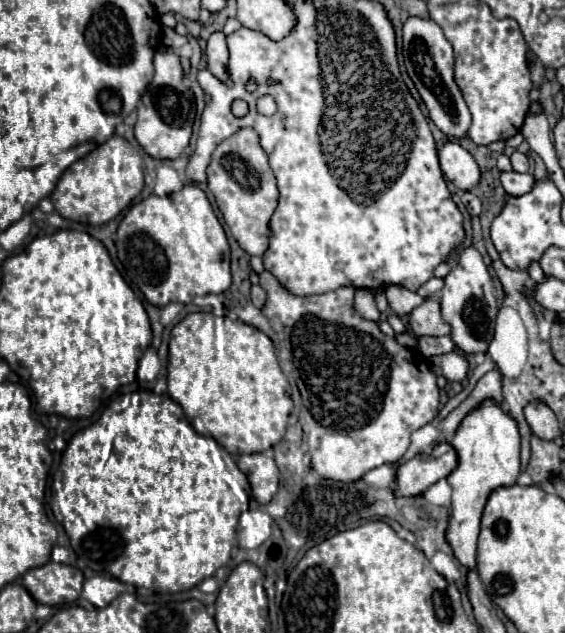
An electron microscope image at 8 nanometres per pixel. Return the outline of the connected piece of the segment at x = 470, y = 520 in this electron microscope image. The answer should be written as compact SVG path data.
M488 400L462 420L458 432L454 434L452 446L458 454L458 466L446 478L452 486L452 512L448 520L446 542L450 544L456 560L464 568L474 570L484 504L494 488L516 484L520 472L520 434L516 422L504 414L498 404Z

